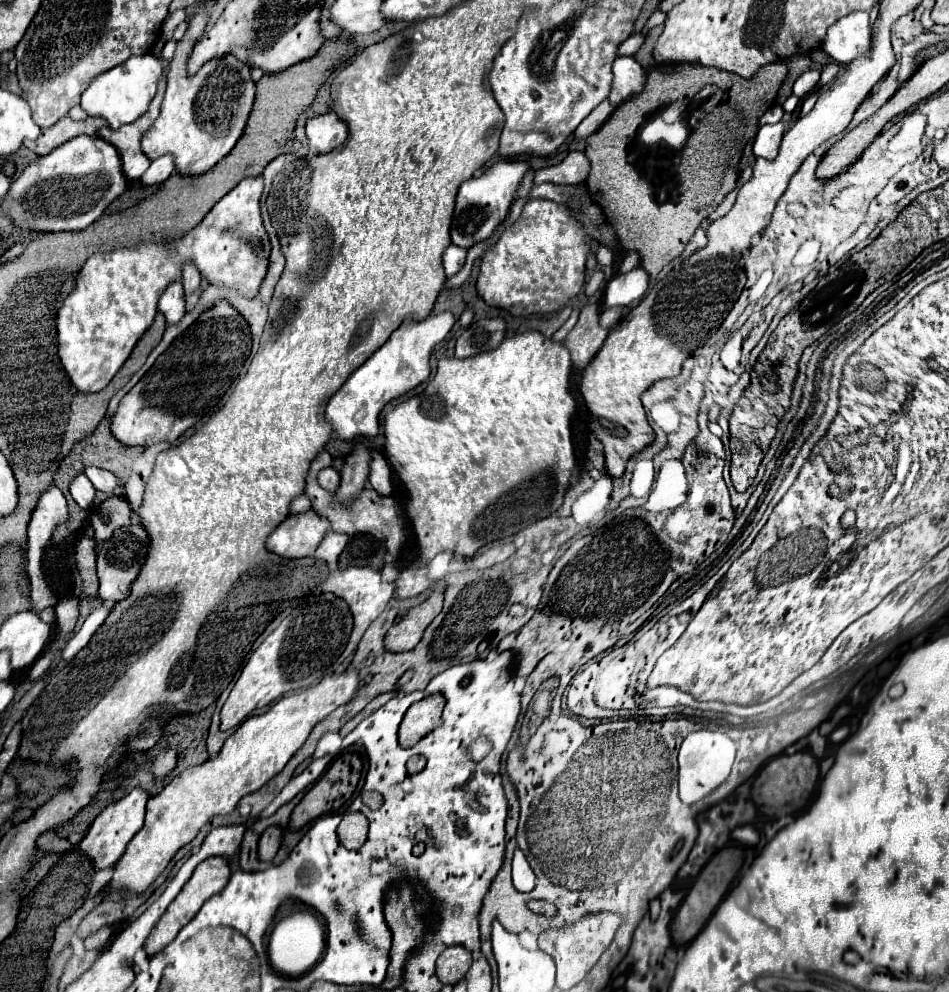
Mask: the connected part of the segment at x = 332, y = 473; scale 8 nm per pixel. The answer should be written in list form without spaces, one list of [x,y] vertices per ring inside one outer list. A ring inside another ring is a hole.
[[[326,467],[326,469],[320,471],[318,481],[320,481],[320,485],[322,485],[324,489],[336,491],[336,489],[340,487],[340,471],[336,471],[334,467]]]

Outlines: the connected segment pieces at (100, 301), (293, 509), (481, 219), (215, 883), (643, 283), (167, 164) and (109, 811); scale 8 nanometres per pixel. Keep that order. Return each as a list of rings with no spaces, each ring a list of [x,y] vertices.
[[[262,177],[242,179],[226,197],[222,197],[210,209],[210,213],[202,219],[198,227],[194,227],[182,239],[172,241],[172,245],[138,245],[108,253],[94,253],[84,263],[84,267],[76,277],[74,289],[62,301],[56,321],[60,361],[80,393],[96,393],[110,383],[110,379],[124,365],[124,361],[128,359],[134,345],[148,329],[148,325],[152,325],[154,315],[158,311],[160,293],[164,293],[168,283],[180,279],[182,265],[186,259],[192,259],[192,263],[198,267],[202,277],[208,279],[208,283],[236,289],[246,297],[254,297],[258,293],[260,281],[264,279],[264,273],[268,269],[268,253],[270,253],[270,241],[266,237],[266,229],[262,225],[260,215],[262,187],[264,187]]]
[[[305,494],[296,497],[290,505],[290,514],[303,513],[311,508],[311,502]]]
[[[500,159],[492,167],[488,167],[480,177],[472,177],[460,185],[456,209],[452,217],[452,243],[464,249],[470,249],[478,241],[484,241],[492,235],[492,231],[506,219],[512,201],[516,199],[518,185],[526,171],[530,169],[528,161],[510,161]]]
[[[208,857],[206,861],[202,861],[202,863],[196,867],[196,871],[194,871],[194,875],[190,877],[190,881],[188,881],[188,883],[184,885],[184,889],[180,891],[180,895],[170,903],[170,907],[166,909],[166,913],[162,915],[162,919],[160,919],[160,921],[156,923],[156,927],[152,929],[152,933],[150,933],[148,941],[146,941],[146,953],[152,957],[152,955],[160,953],[168,943],[172,943],[174,937],[178,935],[178,931],[200,911],[200,907],[204,905],[204,901],[208,901],[212,895],[220,893],[220,891],[226,887],[230,875],[232,875],[232,871],[230,871],[228,859],[224,859],[224,857]]]
[[[642,267],[614,277],[604,291],[606,307],[628,307],[634,301],[640,301],[648,289],[648,279],[650,277]]]
[[[162,155],[156,161],[152,161],[152,165],[148,167],[148,171],[142,175],[142,183],[144,185],[158,185],[164,183],[172,173],[176,171],[176,163],[172,155]]]
[[[132,789],[124,799],[108,805],[108,807],[94,819],[94,823],[90,825],[86,837],[80,841],[78,847],[90,857],[90,861],[92,861],[92,865],[94,865],[96,871],[114,865],[114,863],[122,857],[122,853],[124,853],[126,845],[130,843],[130,839],[142,829],[148,797],[150,797],[150,795],[148,795],[146,791],[142,791],[142,789]]]

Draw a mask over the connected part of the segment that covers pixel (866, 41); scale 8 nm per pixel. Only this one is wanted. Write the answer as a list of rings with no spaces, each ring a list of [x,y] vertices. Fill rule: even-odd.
[[[856,11],[836,21],[822,43],[822,49],[838,63],[848,65],[856,57],[868,53],[872,43],[872,27],[866,11]]]

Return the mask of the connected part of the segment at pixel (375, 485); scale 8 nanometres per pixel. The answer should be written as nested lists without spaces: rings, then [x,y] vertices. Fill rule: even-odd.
[[[376,451],[372,453],[368,483],[380,495],[390,495],[392,493],[392,471],[390,471],[382,453],[376,453]]]

